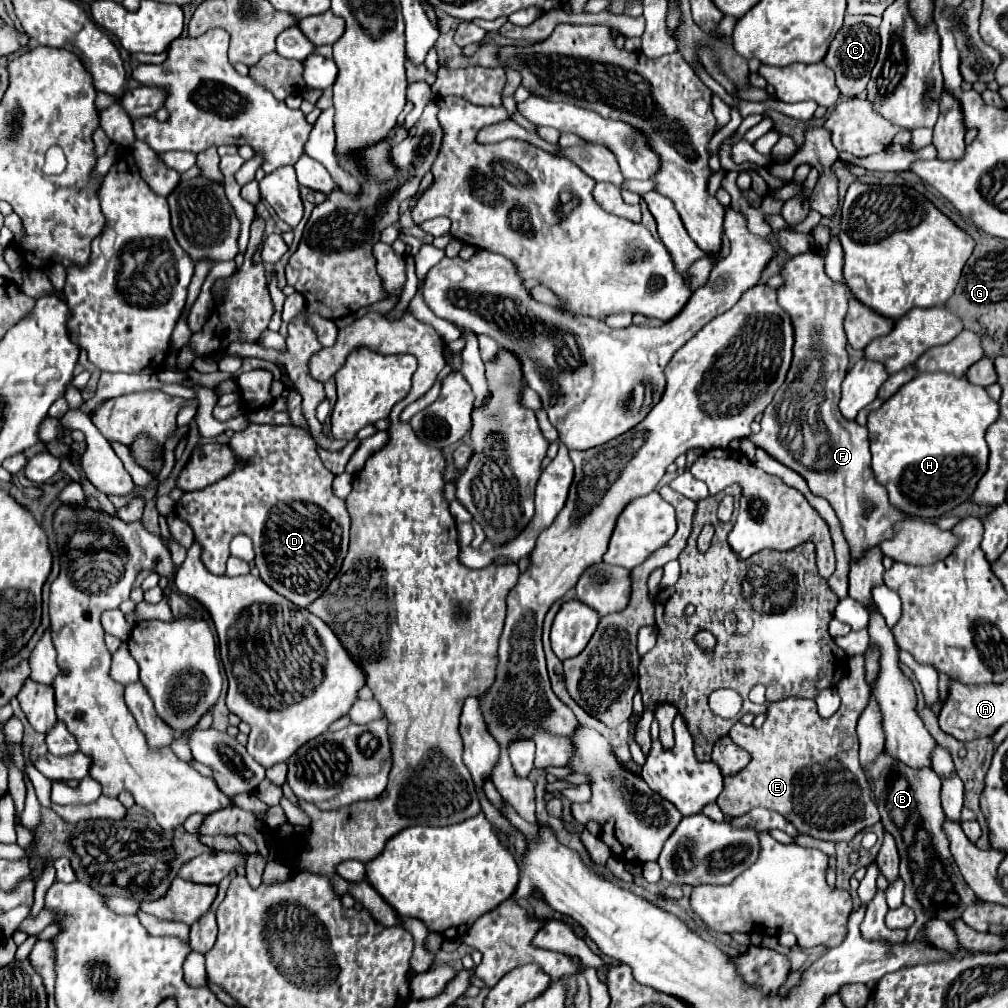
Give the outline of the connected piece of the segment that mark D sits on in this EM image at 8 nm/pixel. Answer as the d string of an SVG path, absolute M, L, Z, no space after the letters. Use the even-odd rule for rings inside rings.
M251 423L244 431L234 433L230 447L240 457L234 473L202 491L184 493L174 511L192 527L194 539L202 545L202 561L210 573L225 574L226 562L230 556L230 541L238 533L244 533L254 539L256 567L260 571L260 577L292 603L308 607L328 589L330 581L338 575L348 551L350 515L346 509L346 501L338 499L332 491L334 475L322 465L316 451L316 441L304 427ZM292 501L316 505L278 505Z

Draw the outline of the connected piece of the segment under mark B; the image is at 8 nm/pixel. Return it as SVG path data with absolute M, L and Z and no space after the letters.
M886 751L876 759L870 775L874 777L874 801L882 823L896 839L900 877L904 881L904 905L916 913L916 923L912 927L918 929L930 919L944 919L948 923L960 919L966 907L974 905L978 897L962 879L950 853L950 841L942 827L946 815L940 805L940 777L932 769L912 771L910 767L896 763L896 759L888 759Z

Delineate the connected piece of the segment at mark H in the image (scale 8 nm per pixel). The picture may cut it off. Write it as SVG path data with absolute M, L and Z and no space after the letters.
M920 373L908 385L900 387L896 395L868 415L872 469L878 483L888 487L892 505L904 509L912 517L934 519L964 503L988 467L988 445L984 433L998 417L1000 405L984 387L970 383L966 377L950 373Z

